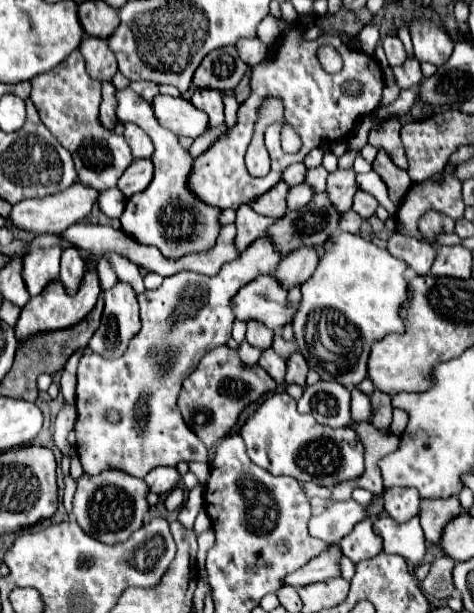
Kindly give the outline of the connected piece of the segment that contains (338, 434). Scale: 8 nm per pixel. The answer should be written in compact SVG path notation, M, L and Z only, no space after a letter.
M277 389L257 411L241 425L239 435L245 441L249 459L271 475L289 475L301 483L317 483L331 489L335 483L355 479L363 473L363 445L349 427L331 429L319 425L311 415L297 411L295 399L285 389Z

